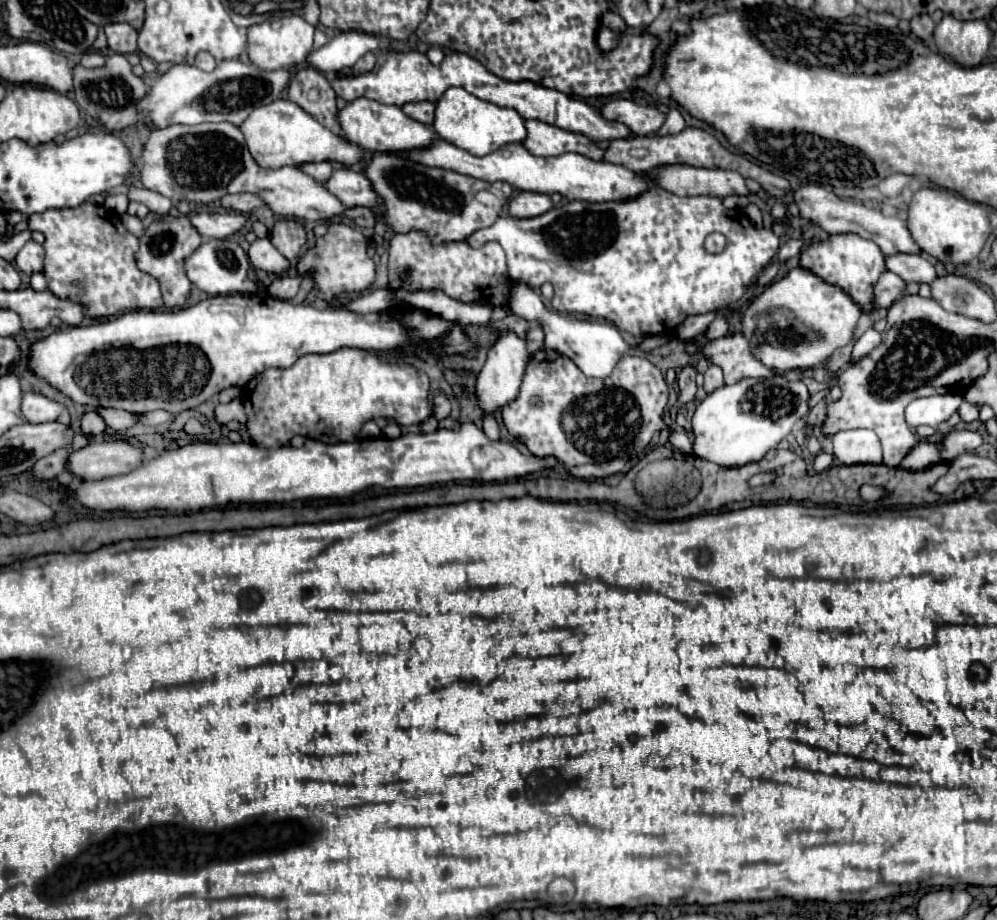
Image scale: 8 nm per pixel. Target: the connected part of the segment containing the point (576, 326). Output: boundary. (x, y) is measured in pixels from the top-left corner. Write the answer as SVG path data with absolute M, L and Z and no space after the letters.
M515 283L515 287L511 289L509 307L515 315L531 323L535 321L545 333L545 347L561 355L567 355L587 377L607 377L617 365L617 361L629 349L629 345L623 341L621 333L613 327L613 324L598 318L579 319L567 313L557 313L553 309L547 311L541 297L523 283Z

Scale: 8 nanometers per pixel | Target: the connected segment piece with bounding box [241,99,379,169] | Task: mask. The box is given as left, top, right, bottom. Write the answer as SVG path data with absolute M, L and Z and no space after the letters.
M277 99L269 105L257 107L241 125L241 133L245 135L253 159L267 169L279 169L285 165L299 167L303 163L319 163L319 161L337 161L349 167L359 161L371 161L375 155L379 155L379 151L361 149L359 145L349 143L341 135L331 133L309 113L305 113L299 105L287 99Z

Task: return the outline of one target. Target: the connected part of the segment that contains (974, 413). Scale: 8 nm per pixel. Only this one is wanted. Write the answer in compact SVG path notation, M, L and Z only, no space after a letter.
M963 399L961 407L959 407L959 415L961 415L961 419L965 423L971 423L971 421L975 421L979 417L979 409L981 409L979 405L973 405L973 403L969 403L969 401Z

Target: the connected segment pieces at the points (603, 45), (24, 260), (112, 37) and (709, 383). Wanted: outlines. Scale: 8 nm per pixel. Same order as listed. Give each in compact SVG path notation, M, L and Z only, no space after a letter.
M607 27L599 29L597 47L599 47L603 53L607 53L609 49L615 49L615 45L617 45L617 35L615 35L611 29L607 29Z
M33 239L27 241L23 245L23 249L17 253L15 265L17 265L17 269L21 269L27 275L43 271L43 247L39 243L35 243Z
M115 23L115 25L105 25L105 35L107 35L107 45L115 53L135 53L137 51L137 31L127 25L127 23Z
M711 365L711 367L705 371L705 385L703 385L703 389L705 389L707 393L713 393L713 391L719 389L721 385L725 385L725 383L723 383L723 371L721 371L717 365Z

